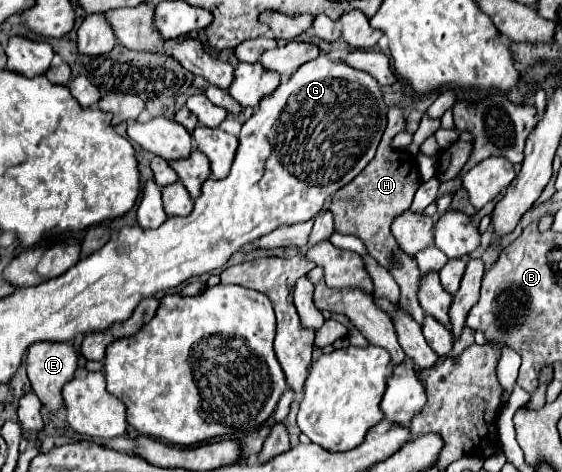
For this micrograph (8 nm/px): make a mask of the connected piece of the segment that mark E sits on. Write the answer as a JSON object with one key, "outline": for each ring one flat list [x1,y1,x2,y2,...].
{"outline":[[34,343,26,355,28,379,42,405,54,413,64,407,62,387,74,379,78,357,70,343]]}

